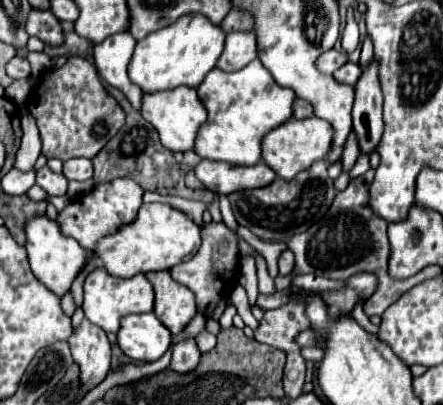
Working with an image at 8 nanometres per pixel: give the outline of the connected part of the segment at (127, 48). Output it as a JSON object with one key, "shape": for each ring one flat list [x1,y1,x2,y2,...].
{"shape":[[121,32,115,36,109,36,101,44,95,44,95,64,105,82,111,86,119,88,135,110,141,108,141,88,137,88,129,76,127,76,127,66,133,56,137,40,129,32]]}

